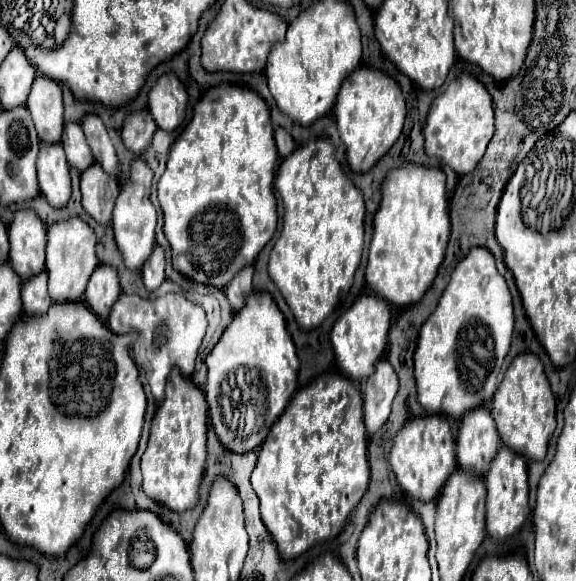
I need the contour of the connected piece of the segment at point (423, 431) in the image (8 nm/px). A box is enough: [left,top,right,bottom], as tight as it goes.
[389,416,455,502]

